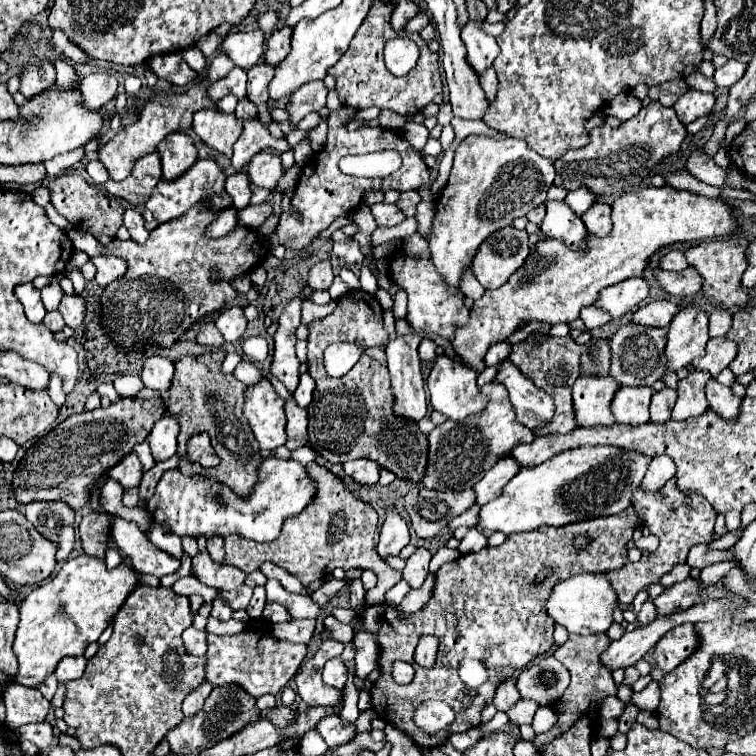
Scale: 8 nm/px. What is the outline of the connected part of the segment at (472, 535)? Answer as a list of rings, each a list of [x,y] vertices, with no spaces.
[[[472,527],[466,536],[460,541],[458,551],[461,554],[474,553],[479,552],[486,546],[487,538],[479,529],[477,529],[477,527]]]

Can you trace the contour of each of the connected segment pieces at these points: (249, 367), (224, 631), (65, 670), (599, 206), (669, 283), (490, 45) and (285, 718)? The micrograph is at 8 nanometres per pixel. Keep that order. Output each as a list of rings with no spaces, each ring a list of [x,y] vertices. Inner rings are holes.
[[[242,360],[236,370],[234,370],[234,376],[244,382],[244,384],[256,384],[262,376],[260,376],[260,370],[250,362],[250,360]]]
[[[208,616],[208,626],[206,626],[206,632],[220,636],[234,635],[243,631],[245,627],[245,623],[238,622],[236,620],[230,620],[228,622],[218,622],[218,620],[214,620],[212,616]]]
[[[74,656],[74,658],[66,658],[60,660],[60,664],[56,666],[56,678],[58,682],[70,682],[70,680],[78,680],[84,674],[86,668],[86,658],[84,656]]]
[[[594,202],[592,208],[582,216],[586,228],[594,236],[608,236],[612,232],[612,220],[610,220],[612,208],[606,202]]]
[[[656,268],[654,278],[658,286],[670,296],[692,296],[702,286],[700,276],[694,272],[694,268],[686,268],[682,272],[668,272],[668,270]]]
[[[468,22],[462,28],[462,40],[466,44],[466,60],[476,74],[482,74],[486,68],[490,68],[500,52],[496,38],[486,36],[480,30],[480,22]]]
[[[276,706],[276,708],[268,708],[262,712],[264,718],[272,720],[272,724],[278,728],[278,730],[284,730],[286,726],[294,724],[294,716],[296,716],[296,710],[290,708],[290,706]]]

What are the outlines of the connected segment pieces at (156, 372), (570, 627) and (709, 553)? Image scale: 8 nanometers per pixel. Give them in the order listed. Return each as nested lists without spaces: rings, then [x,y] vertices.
[[[162,356],[146,358],[144,370],[142,370],[142,380],[146,388],[162,394],[170,388],[172,376],[174,376],[174,364],[168,358],[162,358]]]
[[[576,574],[556,582],[550,600],[546,602],[548,614],[572,634],[598,634],[606,632],[612,624],[612,612],[616,608],[616,592],[604,574]]]
[[[698,544],[690,550],[690,556],[688,556],[688,564],[692,568],[704,568],[708,564],[714,564],[718,560],[734,560],[734,556],[730,556],[730,552],[724,552],[724,550],[712,550],[708,548],[706,544]]]

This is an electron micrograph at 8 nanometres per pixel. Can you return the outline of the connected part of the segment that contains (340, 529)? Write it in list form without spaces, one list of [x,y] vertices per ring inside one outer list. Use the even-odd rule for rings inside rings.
[[[310,462],[306,466],[306,472],[316,484],[314,500],[298,516],[292,516],[282,526],[282,532],[274,542],[258,544],[252,540],[244,540],[240,536],[228,536],[224,540],[226,564],[238,566],[244,572],[254,572],[260,568],[262,562],[270,560],[276,566],[288,570],[292,576],[296,576],[304,588],[308,588],[314,580],[326,578],[334,568],[372,570],[378,576],[378,584],[376,588],[366,592],[366,600],[368,604],[382,602],[384,594],[396,582],[402,580],[402,574],[384,564],[376,554],[374,548],[374,534],[378,526],[376,510],[370,504],[356,498],[350,490],[346,490],[342,478],[326,470],[322,464]]]

